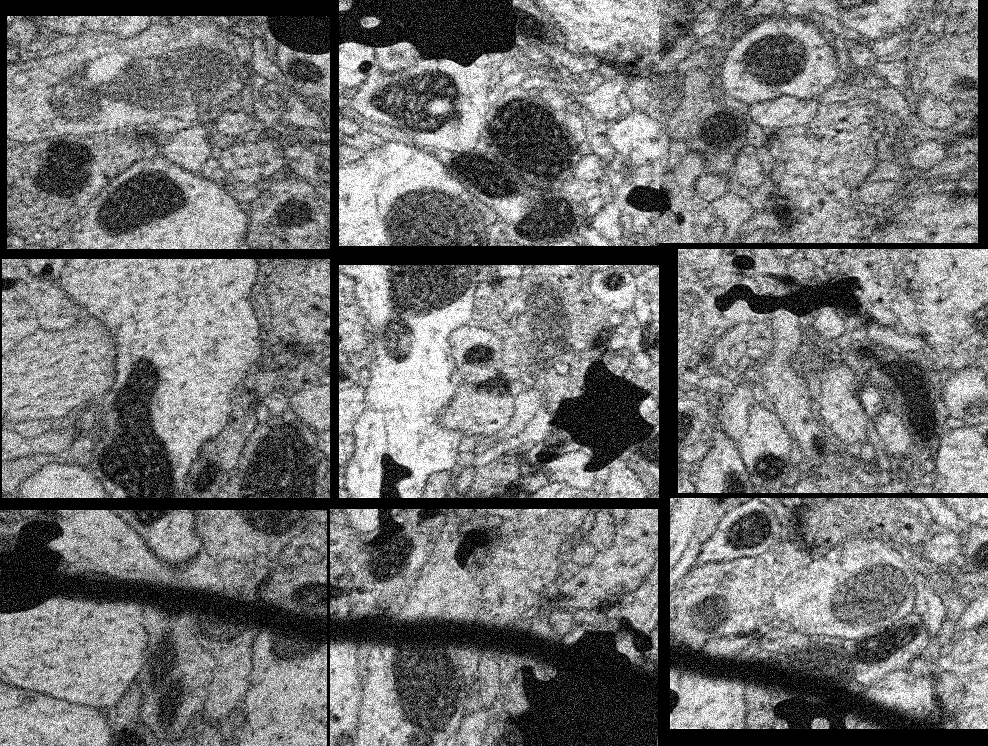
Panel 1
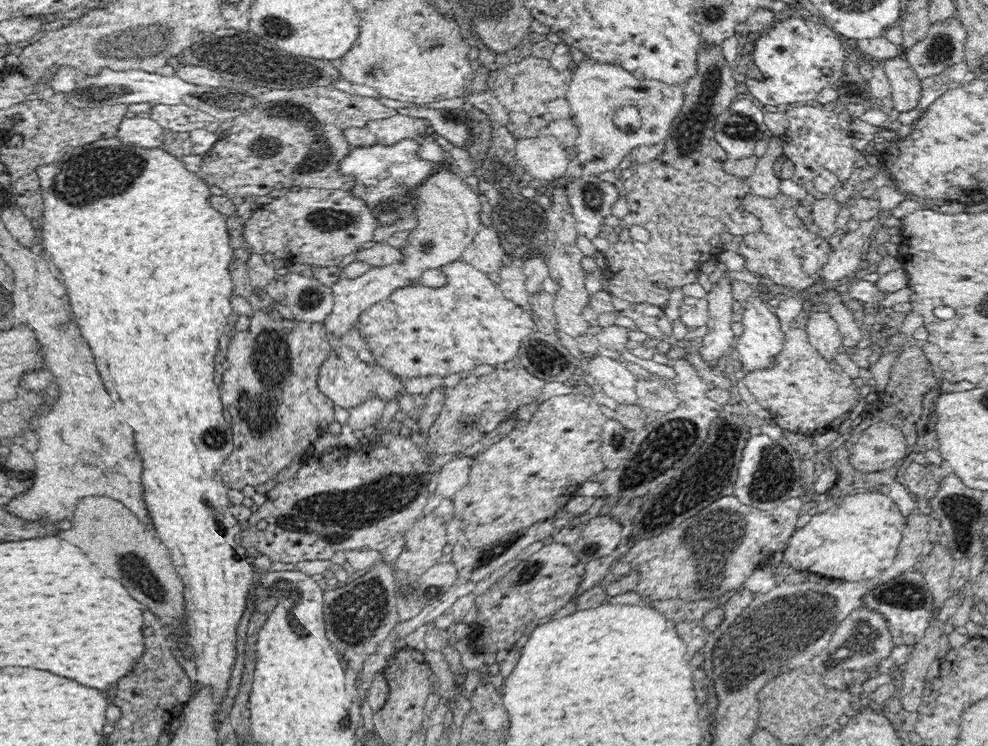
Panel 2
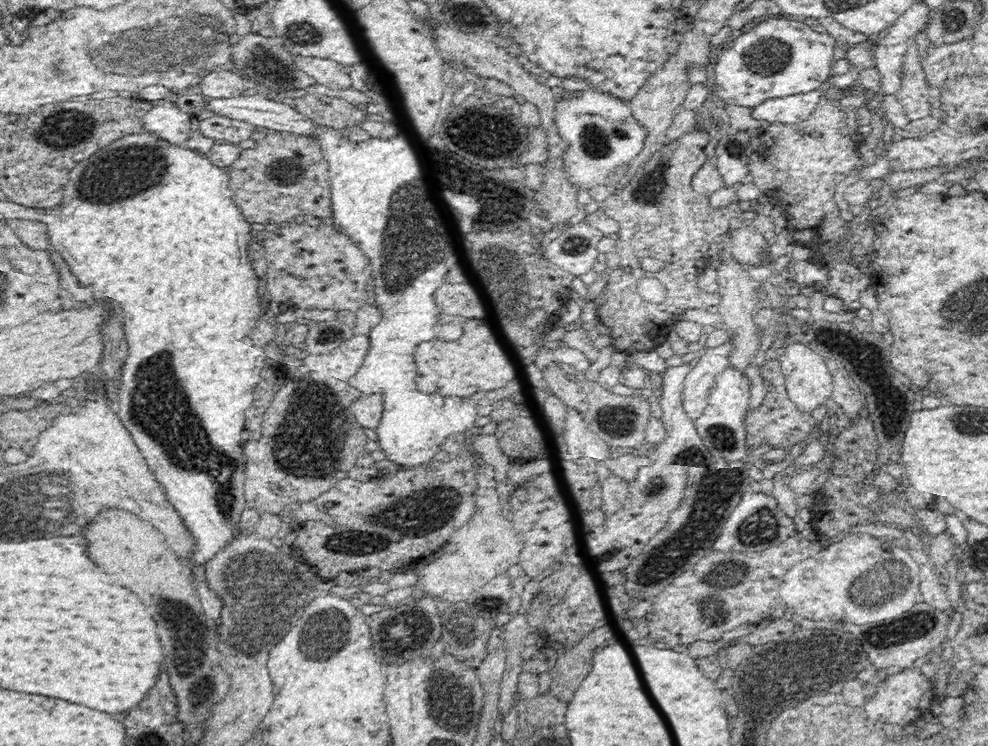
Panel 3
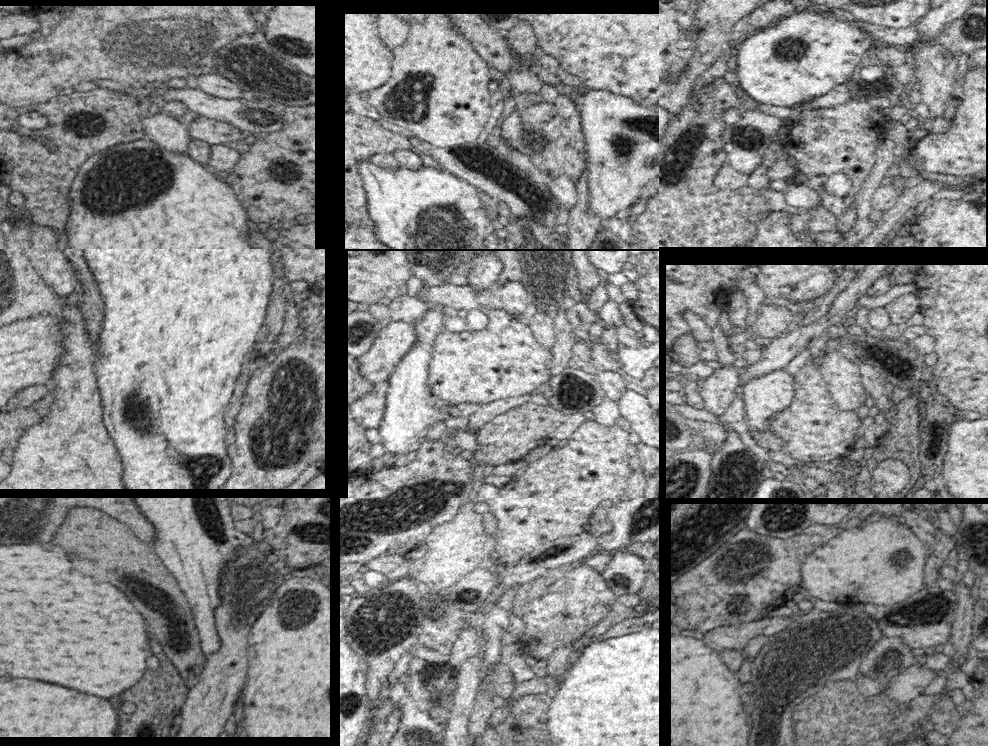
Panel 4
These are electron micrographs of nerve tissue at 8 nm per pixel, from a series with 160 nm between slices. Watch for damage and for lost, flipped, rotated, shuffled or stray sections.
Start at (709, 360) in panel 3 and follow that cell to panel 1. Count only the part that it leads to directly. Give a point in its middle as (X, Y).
(735, 416)

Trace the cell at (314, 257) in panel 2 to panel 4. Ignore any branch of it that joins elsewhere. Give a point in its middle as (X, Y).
(353, 257)

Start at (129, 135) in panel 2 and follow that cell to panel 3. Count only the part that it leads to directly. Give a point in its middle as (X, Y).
(174, 126)

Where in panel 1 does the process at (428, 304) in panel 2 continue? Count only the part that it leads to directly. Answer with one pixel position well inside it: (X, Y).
(487, 409)

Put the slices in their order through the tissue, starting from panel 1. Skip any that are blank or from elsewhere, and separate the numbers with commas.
1, 3, 4, 2

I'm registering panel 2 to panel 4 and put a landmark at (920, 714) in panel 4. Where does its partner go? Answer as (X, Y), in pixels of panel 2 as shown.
(881, 705)

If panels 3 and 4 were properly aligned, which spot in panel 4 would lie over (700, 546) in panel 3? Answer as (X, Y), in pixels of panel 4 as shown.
(719, 535)

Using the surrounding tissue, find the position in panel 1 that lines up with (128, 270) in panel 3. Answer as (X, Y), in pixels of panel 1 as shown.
(135, 303)

